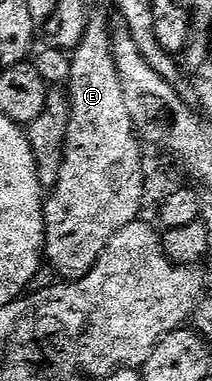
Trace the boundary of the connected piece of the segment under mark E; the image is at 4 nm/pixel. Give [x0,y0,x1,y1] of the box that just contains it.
[43,17,146,282]

